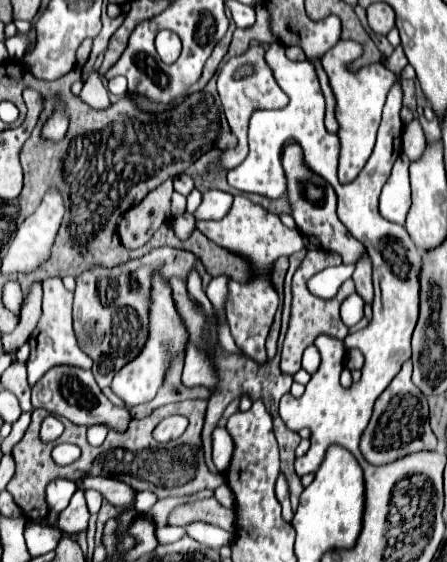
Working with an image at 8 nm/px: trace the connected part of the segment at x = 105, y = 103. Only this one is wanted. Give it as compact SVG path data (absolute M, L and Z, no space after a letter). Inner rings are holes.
M97 72L89 74L89 78L87 78L79 96L81 96L83 102L89 102L89 106L93 106L93 108L109 108L109 92L103 86Z

